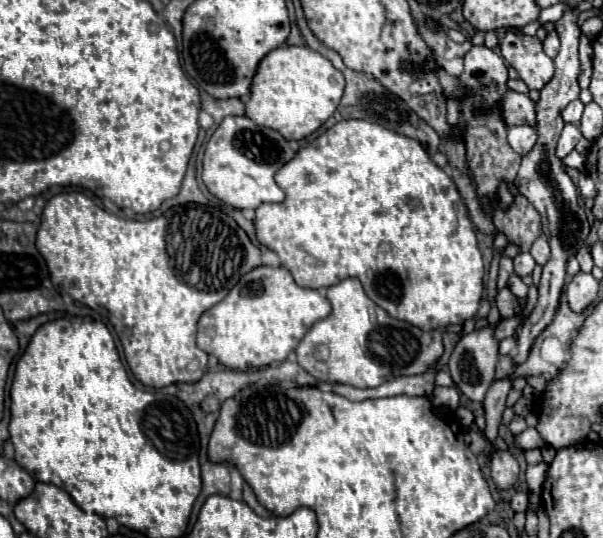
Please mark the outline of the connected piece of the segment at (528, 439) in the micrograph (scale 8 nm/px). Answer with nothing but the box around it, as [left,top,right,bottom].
[513,427,545,451]

